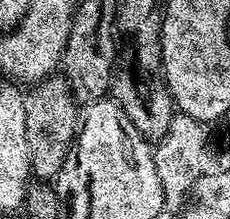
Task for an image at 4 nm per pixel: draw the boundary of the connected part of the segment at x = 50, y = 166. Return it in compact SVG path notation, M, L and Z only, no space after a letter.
M60 75L44 78L25 92L26 143L29 144L32 173L37 180L55 180L68 158L79 125L78 105L73 98L71 86Z

